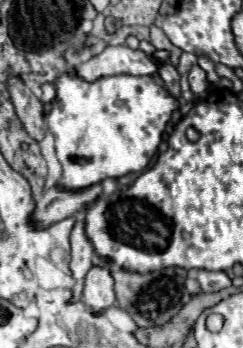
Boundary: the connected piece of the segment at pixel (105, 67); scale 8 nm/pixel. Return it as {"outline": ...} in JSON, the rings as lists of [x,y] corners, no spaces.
{"outline":[[[108,45],[100,55],[78,67],[78,75],[86,81],[96,81],[106,75],[156,75],[162,63],[170,61],[168,51],[154,51],[146,55],[142,49],[130,49],[128,45]]]}

